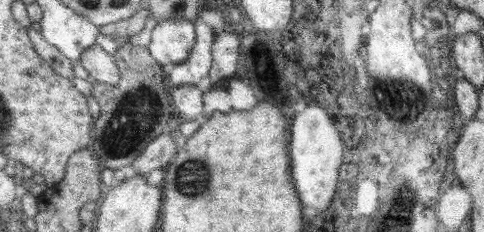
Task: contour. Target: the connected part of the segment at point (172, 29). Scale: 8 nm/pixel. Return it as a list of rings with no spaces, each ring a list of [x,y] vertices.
[[[187,19],[158,21],[152,29],[147,51],[163,67],[188,59],[195,44],[195,25]]]

